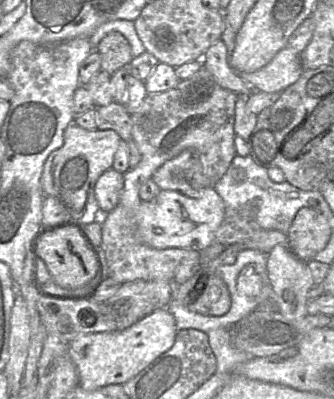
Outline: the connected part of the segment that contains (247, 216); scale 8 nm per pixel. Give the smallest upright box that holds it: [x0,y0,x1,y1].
[215,198,288,253]

